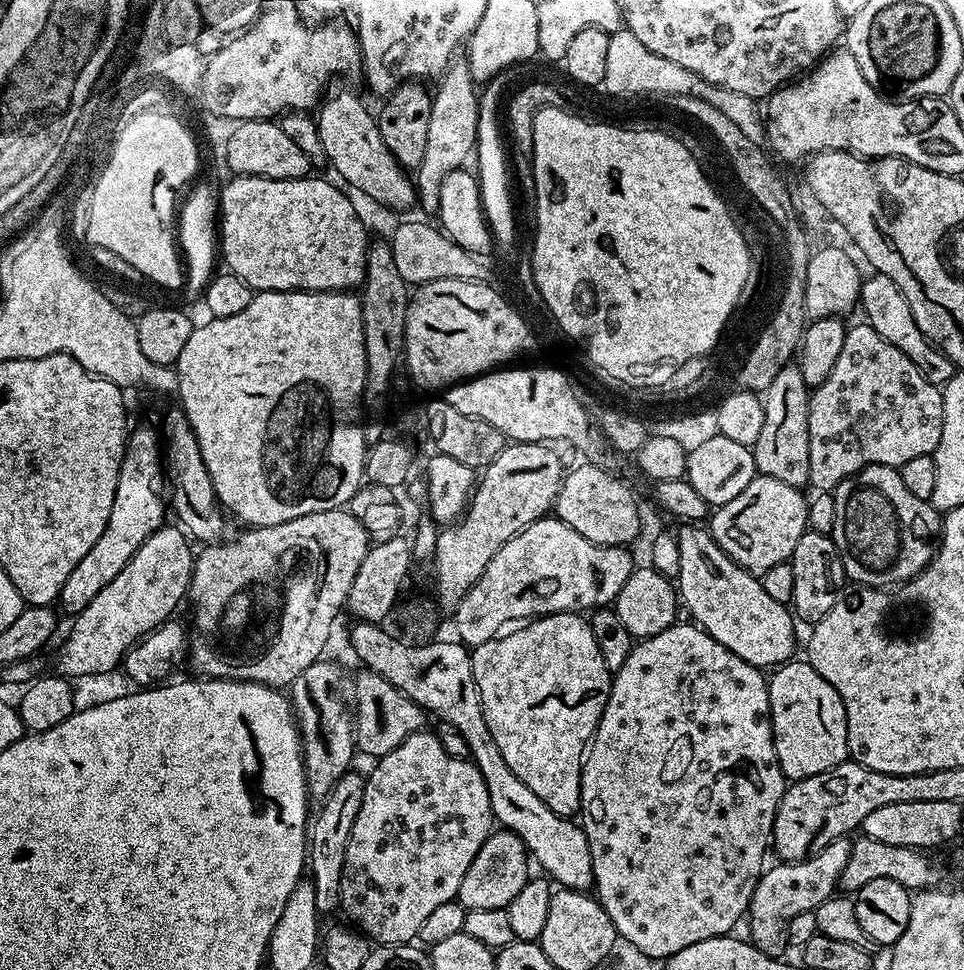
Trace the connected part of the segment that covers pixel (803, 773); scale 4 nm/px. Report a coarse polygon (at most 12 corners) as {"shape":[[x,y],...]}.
{"shape":[[796,658],[768,680],[789,781],[849,759],[846,710]]}

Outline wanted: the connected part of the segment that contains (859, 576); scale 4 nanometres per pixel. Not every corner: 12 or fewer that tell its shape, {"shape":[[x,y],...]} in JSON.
{"shape":[[899,471],[834,489],[845,577],[888,590],[936,555],[941,513]]}

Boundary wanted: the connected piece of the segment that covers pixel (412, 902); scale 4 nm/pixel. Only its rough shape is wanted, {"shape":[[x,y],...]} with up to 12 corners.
{"shape":[[410,734],[367,773],[340,908],[415,941],[494,831],[471,759]]}

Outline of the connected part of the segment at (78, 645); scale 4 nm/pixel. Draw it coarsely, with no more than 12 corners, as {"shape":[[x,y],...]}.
{"shape":[[159,528],[71,621],[59,675],[104,676],[185,603],[194,548]]}

